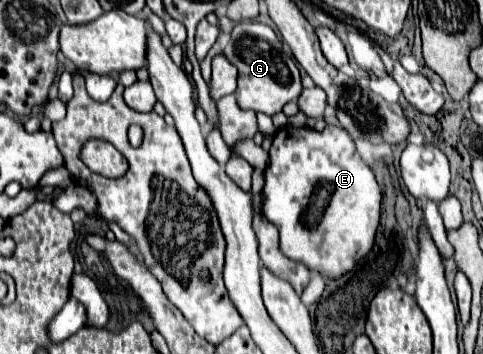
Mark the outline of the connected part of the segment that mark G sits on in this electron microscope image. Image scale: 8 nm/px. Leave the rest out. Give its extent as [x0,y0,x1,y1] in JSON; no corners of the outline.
[224,22,302,116]

